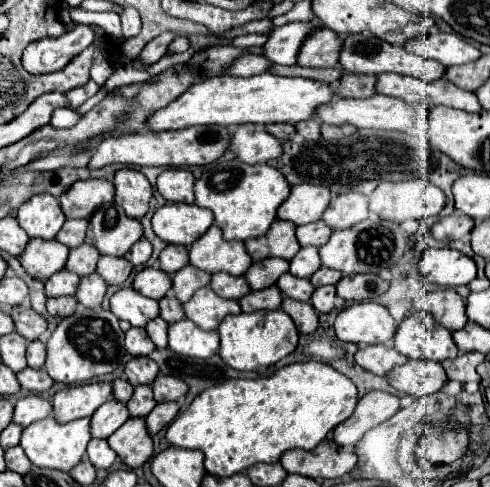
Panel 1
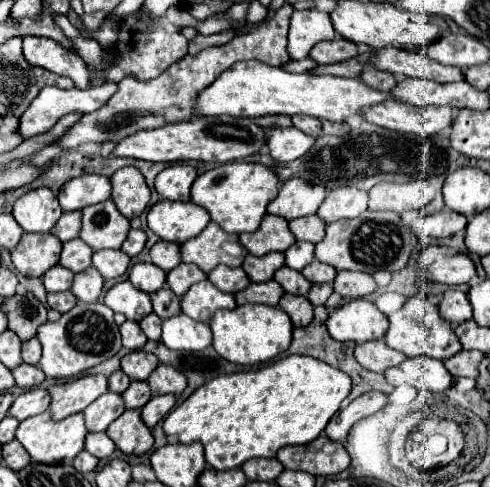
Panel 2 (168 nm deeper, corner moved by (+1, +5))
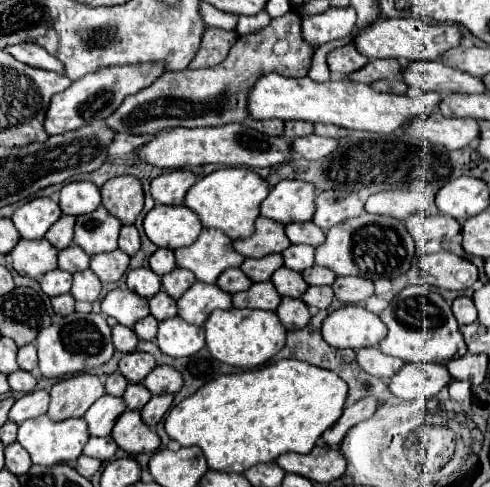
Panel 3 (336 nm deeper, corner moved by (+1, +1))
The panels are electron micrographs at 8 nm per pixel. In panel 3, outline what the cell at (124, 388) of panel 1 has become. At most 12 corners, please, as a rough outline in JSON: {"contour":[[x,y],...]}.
{"contour":[[120,373],[108,375],[106,393],[122,397],[128,381]]}

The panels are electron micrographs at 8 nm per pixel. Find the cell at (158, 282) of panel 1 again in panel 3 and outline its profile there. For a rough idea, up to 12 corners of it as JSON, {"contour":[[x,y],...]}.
{"contour":[[152,269],[128,273],[128,289],[152,299],[162,289]]}

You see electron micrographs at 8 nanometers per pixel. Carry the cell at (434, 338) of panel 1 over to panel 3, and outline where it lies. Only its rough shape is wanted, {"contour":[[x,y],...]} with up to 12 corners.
{"contour":[[410,285],[380,319],[386,355],[446,363],[466,353],[450,305]]}

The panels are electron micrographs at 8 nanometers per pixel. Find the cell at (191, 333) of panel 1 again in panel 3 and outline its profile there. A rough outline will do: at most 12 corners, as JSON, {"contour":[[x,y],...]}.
{"contour":[[182,317],[158,323],[156,345],[164,355],[198,353],[202,327]]}

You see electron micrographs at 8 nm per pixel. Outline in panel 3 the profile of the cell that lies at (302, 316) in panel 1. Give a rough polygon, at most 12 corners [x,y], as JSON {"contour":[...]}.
{"contour":[[284,297],[276,309],[288,331],[306,327],[310,311],[302,299]]}

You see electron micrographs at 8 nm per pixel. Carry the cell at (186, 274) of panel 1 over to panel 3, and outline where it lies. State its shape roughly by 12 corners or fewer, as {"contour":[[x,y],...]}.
{"contour":[[176,267],[162,277],[162,287],[180,299],[194,283],[194,273]]}

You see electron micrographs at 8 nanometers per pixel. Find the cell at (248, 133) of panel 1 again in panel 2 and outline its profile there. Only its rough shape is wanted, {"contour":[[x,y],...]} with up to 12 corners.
{"contour":[[296,127],[268,129],[270,155],[280,163],[316,143]]}

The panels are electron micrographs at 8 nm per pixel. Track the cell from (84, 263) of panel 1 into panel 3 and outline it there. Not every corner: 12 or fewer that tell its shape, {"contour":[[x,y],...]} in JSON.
{"contour":[[76,245],[58,253],[58,267],[68,273],[88,269],[90,257]]}

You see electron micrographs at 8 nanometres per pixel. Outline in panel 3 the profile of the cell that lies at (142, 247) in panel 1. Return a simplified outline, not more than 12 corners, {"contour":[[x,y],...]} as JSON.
{"contour":[[134,225],[122,227],[118,247],[130,257],[140,249]]}

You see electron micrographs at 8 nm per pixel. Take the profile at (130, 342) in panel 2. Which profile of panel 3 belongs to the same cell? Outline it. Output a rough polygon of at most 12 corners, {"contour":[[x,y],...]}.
{"contour":[[116,325],[112,341],[116,351],[132,353],[138,347],[134,329]]}

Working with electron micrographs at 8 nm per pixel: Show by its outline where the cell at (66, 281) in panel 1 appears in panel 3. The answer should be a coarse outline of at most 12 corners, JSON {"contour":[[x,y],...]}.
{"contour":[[60,269],[48,271],[42,291],[50,297],[70,293],[72,275]]}

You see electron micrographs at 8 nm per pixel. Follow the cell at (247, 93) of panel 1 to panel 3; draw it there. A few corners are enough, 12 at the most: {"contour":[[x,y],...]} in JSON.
{"contour":[[262,75],[252,119],[302,119],[376,133],[430,115],[442,97],[354,81]]}

